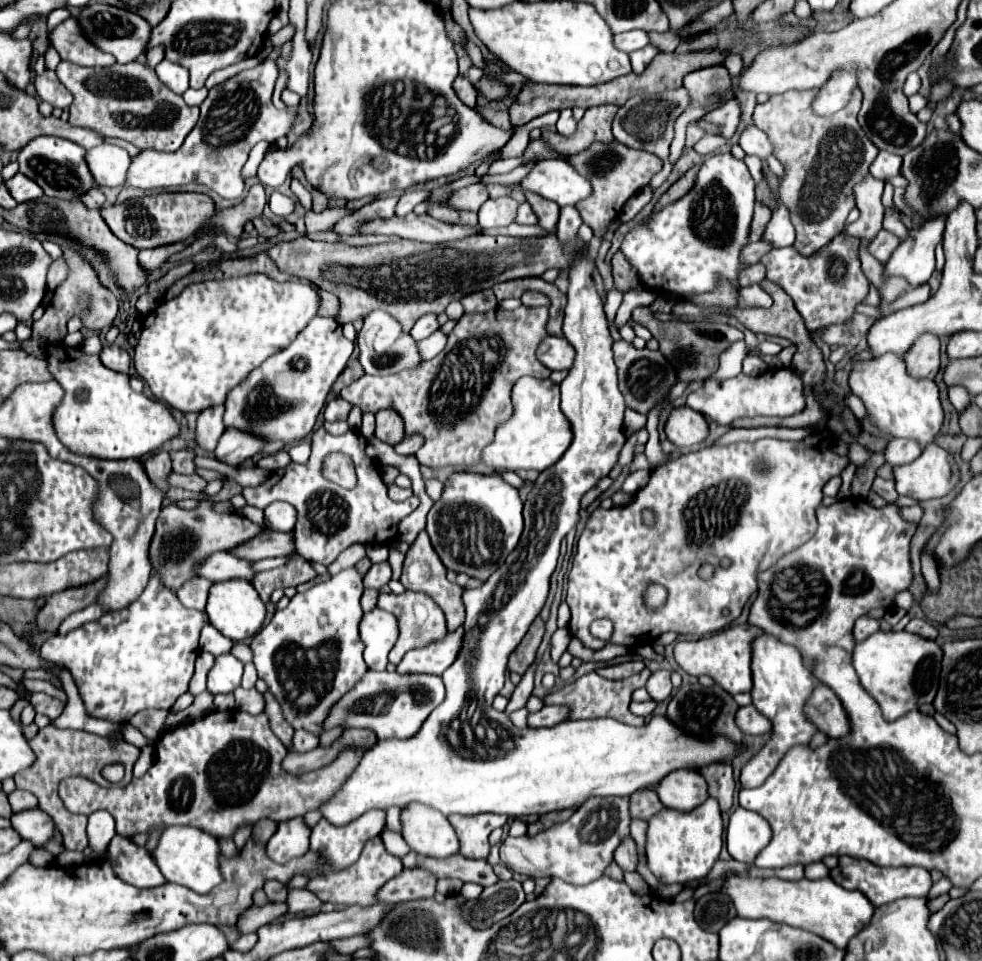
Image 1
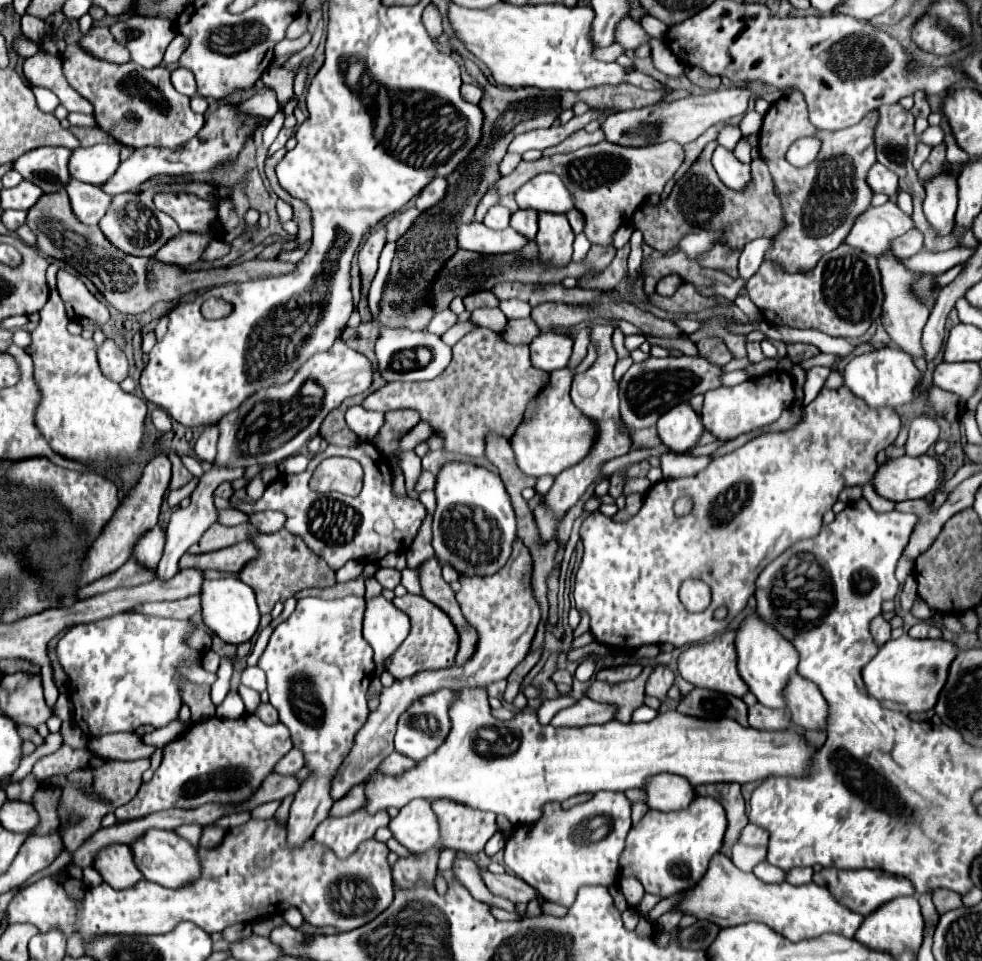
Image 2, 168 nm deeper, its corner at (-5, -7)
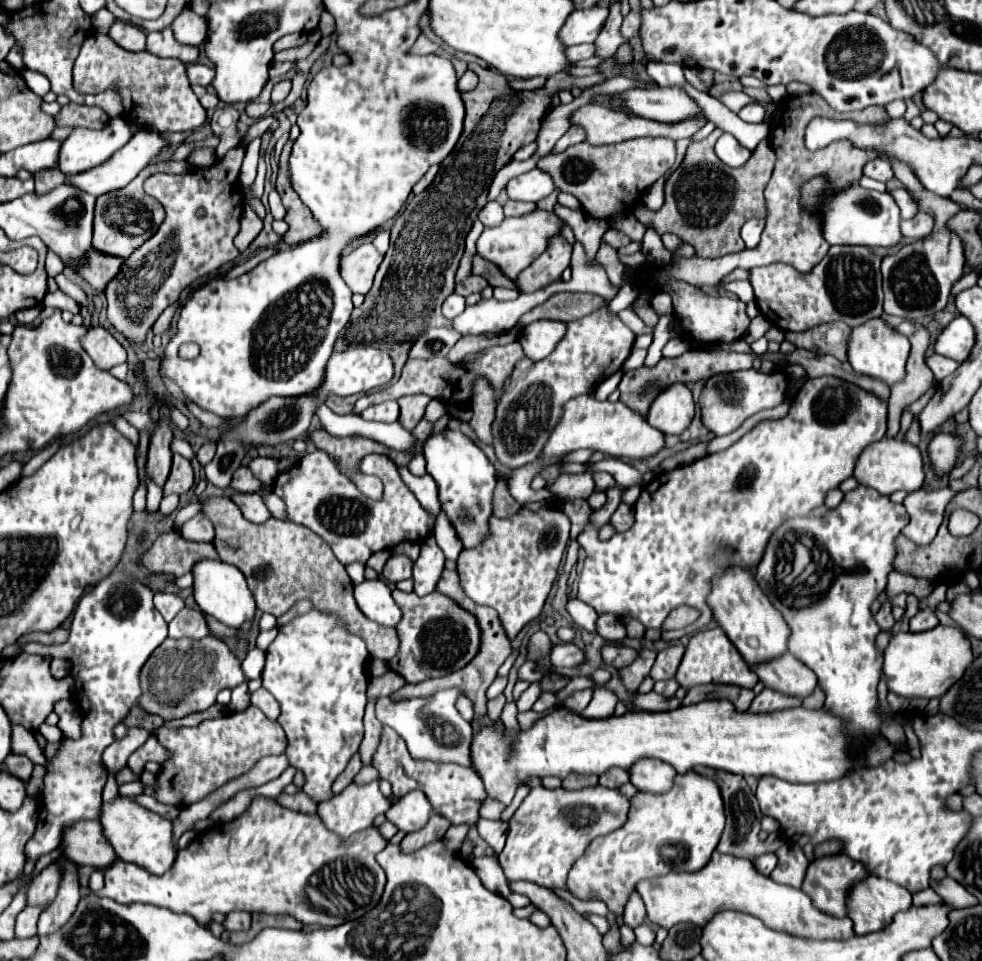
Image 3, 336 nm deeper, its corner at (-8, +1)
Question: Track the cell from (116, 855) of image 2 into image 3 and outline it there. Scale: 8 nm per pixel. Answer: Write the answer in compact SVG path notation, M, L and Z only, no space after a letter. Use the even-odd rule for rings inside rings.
M82 820L66 826L66 830L62 832L60 850L62 856L70 858L78 866L88 864L104 870L118 860L118 856L114 856L114 848L102 834L98 820Z

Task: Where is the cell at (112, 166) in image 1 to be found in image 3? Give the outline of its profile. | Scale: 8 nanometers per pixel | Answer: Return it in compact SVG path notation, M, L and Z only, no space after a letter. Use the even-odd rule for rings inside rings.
M114 118L106 130L74 128L62 142L58 154L58 168L66 174L80 174L106 162L120 146L130 140L130 130L122 118Z

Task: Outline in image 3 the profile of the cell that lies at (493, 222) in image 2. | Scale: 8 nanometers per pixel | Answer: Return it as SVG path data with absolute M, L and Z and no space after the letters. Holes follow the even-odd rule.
M488 202L480 214L478 214L480 222L484 226L498 226L502 220L504 220L504 212L502 212L502 206L498 202Z

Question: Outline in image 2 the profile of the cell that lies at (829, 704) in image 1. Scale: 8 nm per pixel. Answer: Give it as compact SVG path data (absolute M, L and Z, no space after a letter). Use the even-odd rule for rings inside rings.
M799 674L791 676L791 686L787 686L787 704L797 726L805 730L827 730L829 706L811 680L801 678Z

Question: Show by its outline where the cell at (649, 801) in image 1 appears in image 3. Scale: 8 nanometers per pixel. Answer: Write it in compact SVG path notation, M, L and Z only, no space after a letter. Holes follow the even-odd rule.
M610 768L608 774L604 772L598 782L600 782L602 786L606 786L606 788L620 788L622 784L628 782L628 772L622 770L622 768Z

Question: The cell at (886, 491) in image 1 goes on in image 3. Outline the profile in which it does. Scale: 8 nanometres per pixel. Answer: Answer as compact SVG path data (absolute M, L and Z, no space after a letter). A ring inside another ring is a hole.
M920 488L910 492L904 500L910 522L904 526L902 534L920 546L930 544L938 532L938 526L942 524L944 508L954 494L956 492L950 488L942 488L936 492L926 492Z

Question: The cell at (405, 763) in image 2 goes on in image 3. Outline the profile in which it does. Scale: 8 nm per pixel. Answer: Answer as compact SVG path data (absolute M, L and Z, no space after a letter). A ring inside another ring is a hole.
M384 726L380 734L378 748L372 756L372 766L380 772L380 778L388 780L392 784L394 796L400 798L410 790L420 790L426 794L428 802L432 804L434 810L440 814L446 814L446 818L452 824L462 824L468 822L470 826L476 824L478 820L478 810L482 800L486 798L486 790L482 784L482 778L474 768L464 768L458 764L434 764L434 762L414 762L406 750L406 742L402 740L396 730Z

